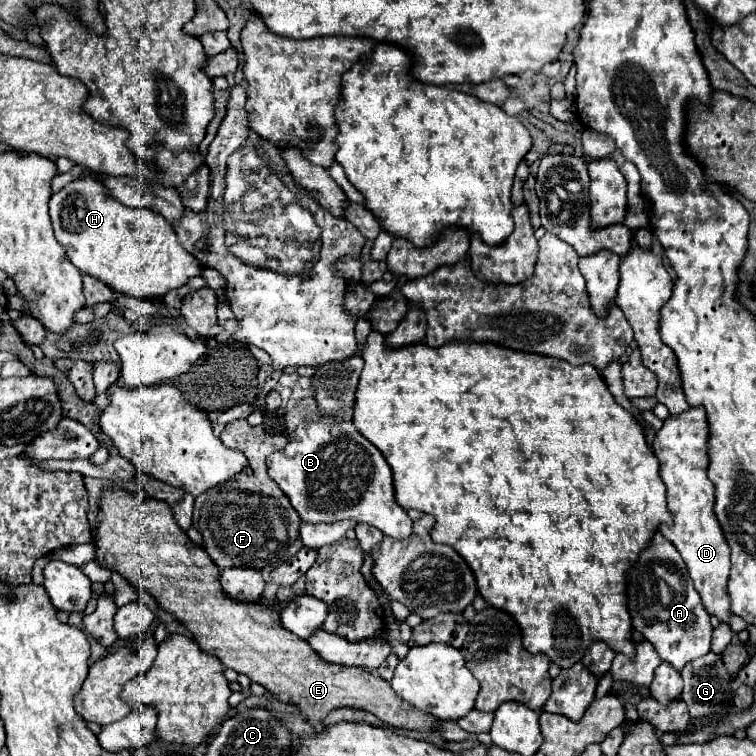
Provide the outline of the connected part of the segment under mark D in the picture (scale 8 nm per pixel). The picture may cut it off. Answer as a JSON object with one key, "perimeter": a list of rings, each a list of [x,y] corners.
{"perimeter":[[[691,408],[677,418],[665,420],[665,426],[657,432],[653,442],[653,452],[661,462],[661,478],[667,486],[667,508],[673,516],[673,526],[659,528],[659,532],[677,546],[679,554],[687,564],[687,572],[693,578],[695,590],[701,594],[703,608],[717,616],[719,622],[729,624],[731,604],[727,594],[729,580],[729,544],[723,536],[723,530],[715,518],[715,486],[707,478],[707,440],[709,440],[709,424],[705,420],[703,408]]]}

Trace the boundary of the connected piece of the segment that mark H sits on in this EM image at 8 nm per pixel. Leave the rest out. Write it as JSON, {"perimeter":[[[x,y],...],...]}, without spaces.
{"perimeter":[[[93,176],[85,180],[73,180],[61,192],[53,194],[49,200],[49,214],[57,242],[65,248],[71,264],[75,264],[81,274],[89,274],[101,280],[113,292],[119,292],[123,296],[135,296],[141,300],[155,300],[163,298],[169,290],[185,286],[189,278],[201,276],[201,264],[177,242],[177,234],[161,214],[143,208],[129,208],[117,202],[115,198],[105,194],[103,184]]]}

